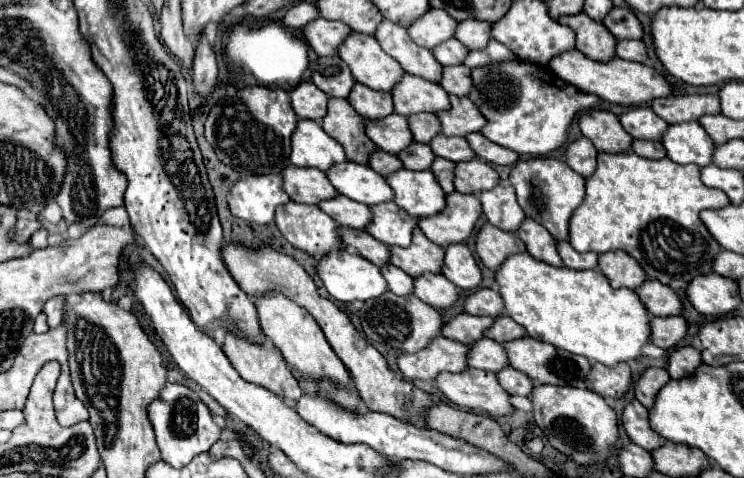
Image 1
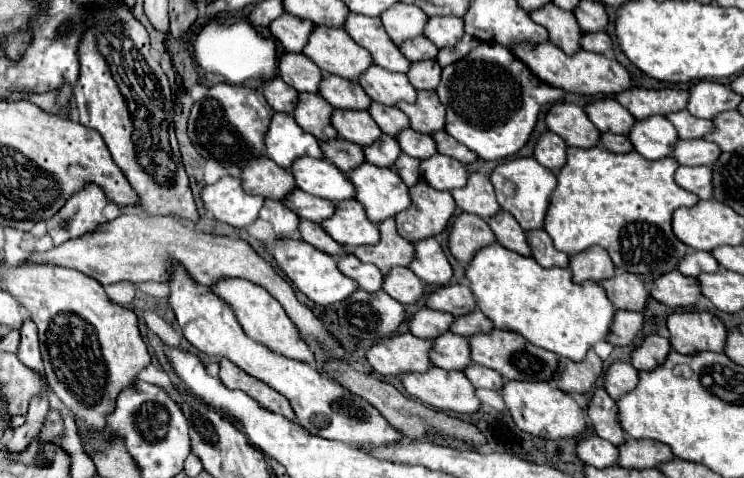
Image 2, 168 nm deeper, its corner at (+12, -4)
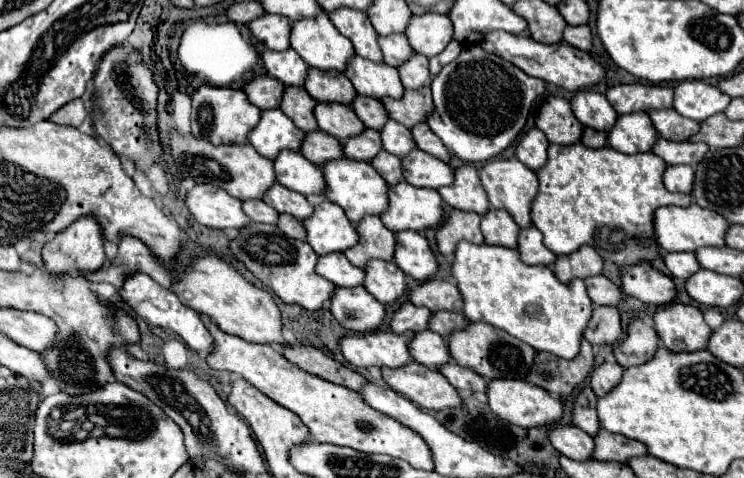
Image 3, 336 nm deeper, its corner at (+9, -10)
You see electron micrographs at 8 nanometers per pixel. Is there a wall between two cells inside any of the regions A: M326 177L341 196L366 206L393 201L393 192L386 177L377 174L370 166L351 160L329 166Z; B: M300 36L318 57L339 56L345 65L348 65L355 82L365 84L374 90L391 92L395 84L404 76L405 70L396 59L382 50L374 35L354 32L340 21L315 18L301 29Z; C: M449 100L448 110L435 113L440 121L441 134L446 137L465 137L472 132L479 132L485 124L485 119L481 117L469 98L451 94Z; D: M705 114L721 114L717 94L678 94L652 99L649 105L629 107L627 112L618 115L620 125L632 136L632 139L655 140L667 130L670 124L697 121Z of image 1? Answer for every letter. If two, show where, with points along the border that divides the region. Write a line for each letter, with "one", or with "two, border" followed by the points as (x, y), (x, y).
A: one
B: two, border (352, 30), (336, 47), (337, 55)
C: one
D: two, border (649, 104), (649, 107), (668, 125)

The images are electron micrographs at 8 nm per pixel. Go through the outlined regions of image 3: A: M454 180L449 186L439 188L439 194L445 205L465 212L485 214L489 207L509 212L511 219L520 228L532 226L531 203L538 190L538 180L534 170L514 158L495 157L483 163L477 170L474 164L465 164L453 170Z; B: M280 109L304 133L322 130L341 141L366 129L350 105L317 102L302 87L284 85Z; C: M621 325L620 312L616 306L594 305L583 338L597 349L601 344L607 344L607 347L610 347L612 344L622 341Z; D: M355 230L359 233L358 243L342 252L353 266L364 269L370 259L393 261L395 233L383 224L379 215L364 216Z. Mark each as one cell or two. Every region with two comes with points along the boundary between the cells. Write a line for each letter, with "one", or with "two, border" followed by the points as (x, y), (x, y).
A: two, border (478, 170), (477, 175), (490, 206)
B: two, border (318, 102), (314, 106), (312, 114), (319, 129)
C: one
D: one

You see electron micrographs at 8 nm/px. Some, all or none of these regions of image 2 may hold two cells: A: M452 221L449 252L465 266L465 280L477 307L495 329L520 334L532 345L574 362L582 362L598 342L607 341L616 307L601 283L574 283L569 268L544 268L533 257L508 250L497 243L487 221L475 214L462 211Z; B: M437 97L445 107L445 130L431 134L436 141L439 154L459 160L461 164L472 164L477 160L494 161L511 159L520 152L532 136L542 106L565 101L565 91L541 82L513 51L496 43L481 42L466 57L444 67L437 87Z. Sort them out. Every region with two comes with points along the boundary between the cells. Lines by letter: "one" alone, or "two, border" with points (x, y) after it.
A: two, border (496, 243), (485, 245), (479, 249), (466, 266)
B: two, border (445, 130), (457, 141), (466, 145), (479, 159)

